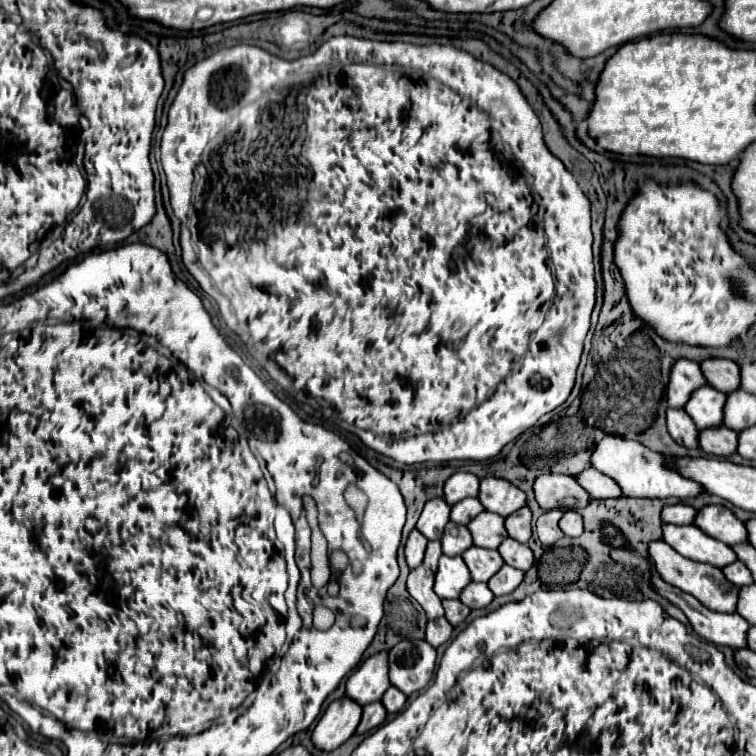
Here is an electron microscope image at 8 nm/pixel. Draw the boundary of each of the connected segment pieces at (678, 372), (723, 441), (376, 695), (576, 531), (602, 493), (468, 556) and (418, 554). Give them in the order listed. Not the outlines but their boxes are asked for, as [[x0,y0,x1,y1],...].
[[666,361,706,409],[700,427,738,457],[346,651,392,705],[560,509,584,537],[576,467,622,499],[462,547,504,581],[406,529,428,569]]

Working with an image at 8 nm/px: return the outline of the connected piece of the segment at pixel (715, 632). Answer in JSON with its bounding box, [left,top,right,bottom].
[652,571,750,649]

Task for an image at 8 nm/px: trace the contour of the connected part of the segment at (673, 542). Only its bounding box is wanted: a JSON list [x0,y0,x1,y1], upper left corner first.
[664,525,738,567]

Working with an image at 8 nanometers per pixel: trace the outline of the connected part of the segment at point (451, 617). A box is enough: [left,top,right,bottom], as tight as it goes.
[442,599,470,625]

